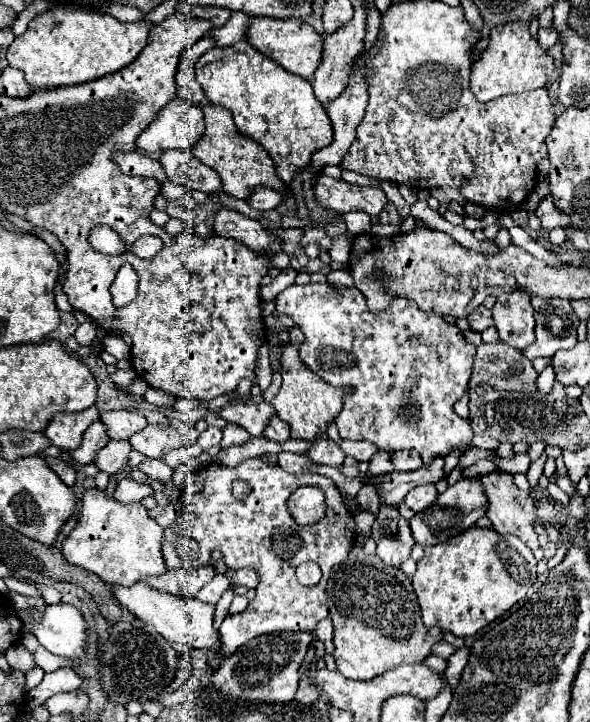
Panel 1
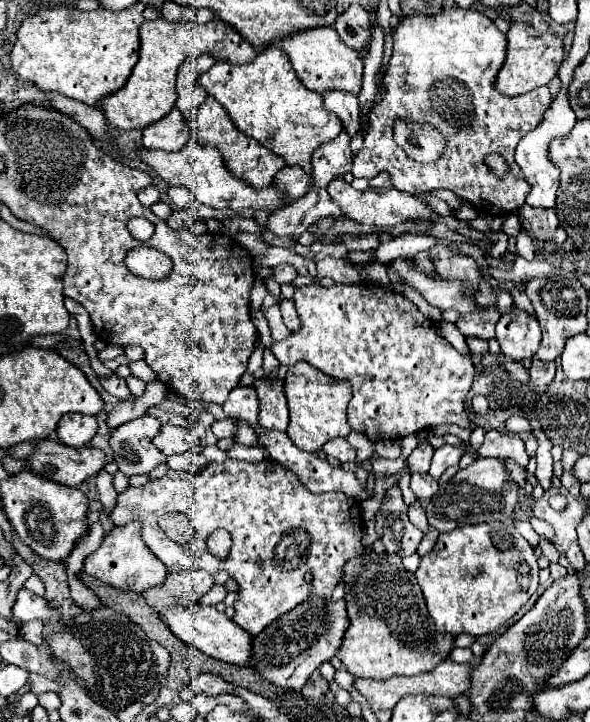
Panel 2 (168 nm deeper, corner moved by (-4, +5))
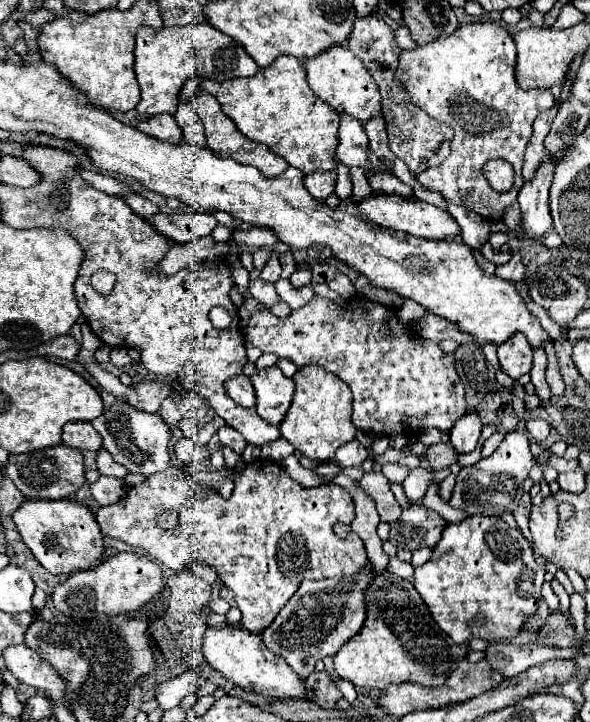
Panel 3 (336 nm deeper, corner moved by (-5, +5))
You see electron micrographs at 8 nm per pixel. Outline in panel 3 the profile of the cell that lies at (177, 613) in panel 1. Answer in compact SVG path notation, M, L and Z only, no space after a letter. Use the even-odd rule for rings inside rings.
M233 625L207 629L203 653L207 657L207 663L215 671L219 671L225 679L245 691L253 691L273 699L307 699L303 679L299 679L299 675L295 675L295 671L291 671L291 667L287 667L287 663L283 663L279 655L263 647L261 635L251 635L247 629L239 629Z

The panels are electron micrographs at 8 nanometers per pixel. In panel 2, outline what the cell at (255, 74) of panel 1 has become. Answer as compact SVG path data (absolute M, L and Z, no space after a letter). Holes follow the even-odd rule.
M278 45L264 47L254 61L234 65L218 61L200 75L200 85L222 103L234 125L260 145L284 157L286 165L298 165L306 173L312 171L310 157L320 143L336 139L342 131L342 121L324 109L322 95L304 87L296 77L290 59Z

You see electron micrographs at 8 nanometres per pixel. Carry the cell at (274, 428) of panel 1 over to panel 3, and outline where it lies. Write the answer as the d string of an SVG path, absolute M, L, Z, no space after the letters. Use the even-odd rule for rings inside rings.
M277 365L259 369L251 375L251 383L255 387L257 397L257 413L271 425L279 425L291 405L295 383L285 377Z

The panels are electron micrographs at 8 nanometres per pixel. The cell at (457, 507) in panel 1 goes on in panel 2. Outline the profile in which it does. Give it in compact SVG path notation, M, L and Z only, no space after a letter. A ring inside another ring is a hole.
M476 459L470 467L460 469L438 493L430 499L426 507L426 517L430 527L440 533L448 533L456 527L500 521L512 515L518 501L518 485L508 477L502 459Z

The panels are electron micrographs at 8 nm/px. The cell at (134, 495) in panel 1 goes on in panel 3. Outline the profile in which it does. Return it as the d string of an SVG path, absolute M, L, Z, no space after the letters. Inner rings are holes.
M255 461L243 467L235 475L235 489L231 499L201 491L201 487L193 485L181 469L169 467L167 475L147 477L141 485L129 489L125 499L97 511L97 523L103 535L145 549L157 563L173 571L185 571L187 565L195 559L213 567L221 581L233 591L237 607L243 613L241 625L251 633L261 633L263 627L271 625L271 619L275 619L279 609L291 599L303 579L355 575L367 565L363 541L357 533L349 533L349 537L343 541L333 535L333 525L337 521L351 525L353 519L355 505L351 495L343 487L329 483L307 489L293 481L281 465L271 461ZM165 509L179 513L178 521L178 514L173 512L177 515L177 525L167 531L159 529L155 521L155 517Z

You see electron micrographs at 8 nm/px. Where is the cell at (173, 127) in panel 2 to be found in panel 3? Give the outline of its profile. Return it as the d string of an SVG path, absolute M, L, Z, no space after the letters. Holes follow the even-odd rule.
M159 115L159 117L149 117L147 121L141 121L137 129L149 137L155 137L159 141L169 141L169 143L181 143L183 133L177 127L173 115Z

